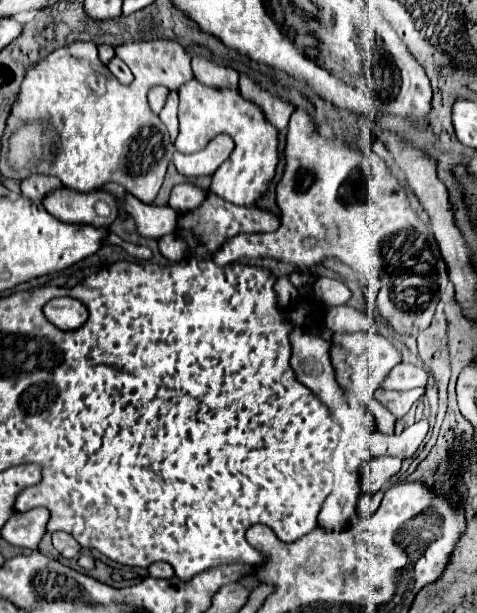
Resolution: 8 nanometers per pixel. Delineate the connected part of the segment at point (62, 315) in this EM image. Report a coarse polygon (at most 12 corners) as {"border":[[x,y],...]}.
{"border":[[53,298],[43,314],[63,330],[87,320],[87,308],[75,298]]}

